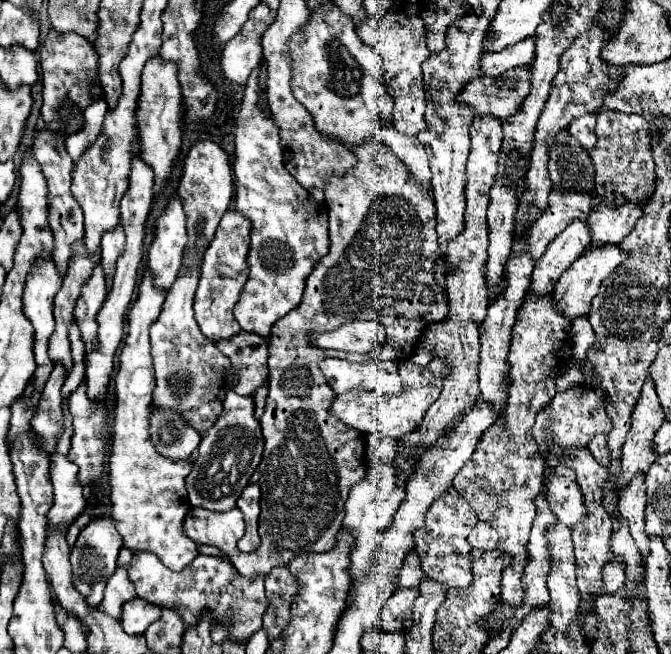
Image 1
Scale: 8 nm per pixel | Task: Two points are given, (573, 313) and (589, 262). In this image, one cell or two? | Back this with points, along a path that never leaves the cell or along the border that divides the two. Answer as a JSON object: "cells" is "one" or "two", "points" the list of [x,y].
{"cells":"one","points":[[577,286]]}

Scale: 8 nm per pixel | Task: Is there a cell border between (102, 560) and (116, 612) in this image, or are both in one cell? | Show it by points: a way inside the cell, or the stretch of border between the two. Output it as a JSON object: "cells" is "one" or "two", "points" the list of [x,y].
{"cells":"two","points":[[98,608],[98,605],[100,605],[100,603],[102,602],[103,594],[108,579],[114,574],[114,571],[116,571],[117,566]]}

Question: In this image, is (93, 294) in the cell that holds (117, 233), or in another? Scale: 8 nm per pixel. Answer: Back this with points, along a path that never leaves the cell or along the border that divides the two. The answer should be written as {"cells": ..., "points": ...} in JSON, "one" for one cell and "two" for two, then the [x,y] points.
{"cells":"two","points":[[99,262],[101,262],[103,272],[105,272],[106,274],[107,288],[109,288]]}

